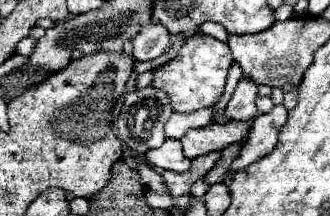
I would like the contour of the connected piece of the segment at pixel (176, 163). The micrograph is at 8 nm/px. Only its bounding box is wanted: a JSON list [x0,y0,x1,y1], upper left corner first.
[145,138,189,172]

